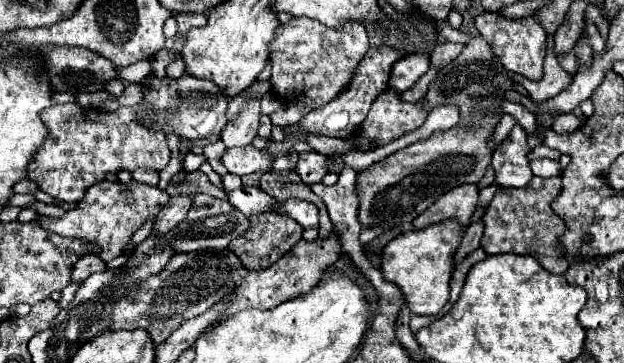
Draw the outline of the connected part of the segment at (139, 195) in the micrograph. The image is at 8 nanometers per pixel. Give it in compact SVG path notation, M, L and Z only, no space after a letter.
M102 180L86 190L84 200L76 204L74 210L68 210L62 218L56 216L38 216L36 222L46 228L48 232L60 234L64 238L80 238L88 244L94 244L94 254L102 258L104 262L124 254L132 234L144 226L144 222L154 220L158 212L164 208L166 200L170 200L166 190L160 190L158 186L144 186L132 180L132 184L122 182L108 182Z

